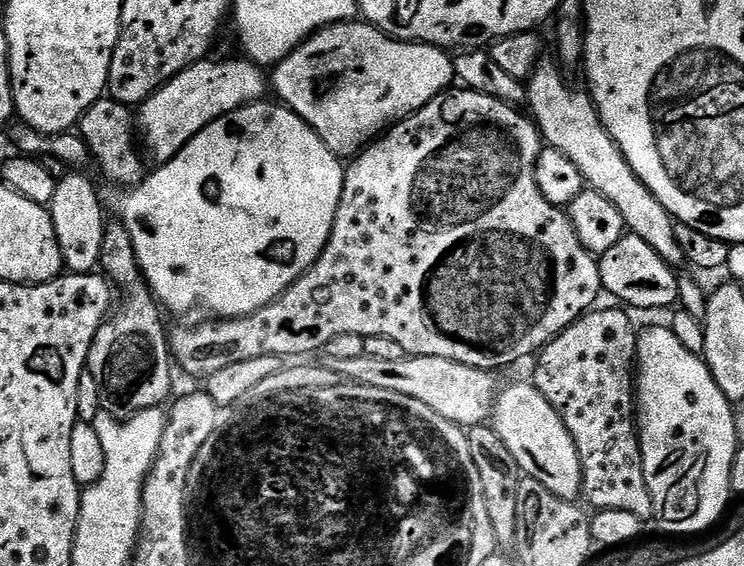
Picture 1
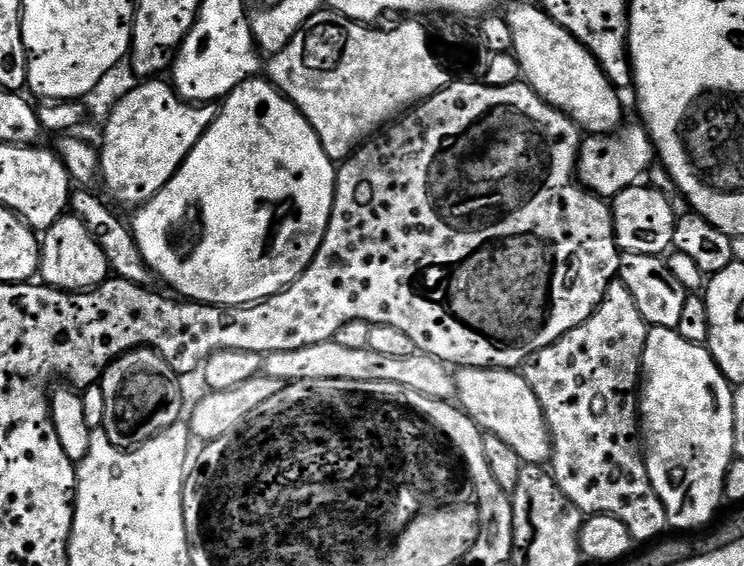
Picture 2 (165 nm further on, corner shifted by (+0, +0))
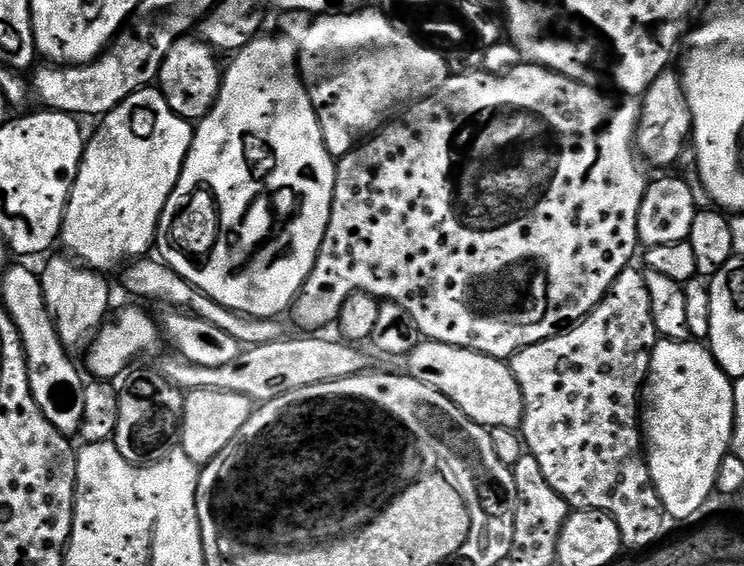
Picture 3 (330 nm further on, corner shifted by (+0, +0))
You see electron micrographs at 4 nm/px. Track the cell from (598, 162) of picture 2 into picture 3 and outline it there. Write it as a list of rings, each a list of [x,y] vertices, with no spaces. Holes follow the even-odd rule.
[[[672,70],[658,74],[642,97],[640,121],[636,127],[637,153],[649,165],[652,163],[656,168],[664,168],[660,170],[671,169],[668,167],[679,162],[684,147],[689,147],[691,134],[692,115],[688,113],[688,103],[684,100],[679,75]]]

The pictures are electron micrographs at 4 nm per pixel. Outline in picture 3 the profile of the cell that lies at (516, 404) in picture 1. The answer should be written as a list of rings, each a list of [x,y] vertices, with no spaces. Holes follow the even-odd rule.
[[[425,339],[406,357],[406,364],[407,375],[446,394],[446,398],[450,398],[450,402],[454,402],[458,410],[462,410],[483,428],[491,430],[506,426],[519,429],[524,417],[522,392],[518,390],[518,382],[505,361],[474,350]]]

